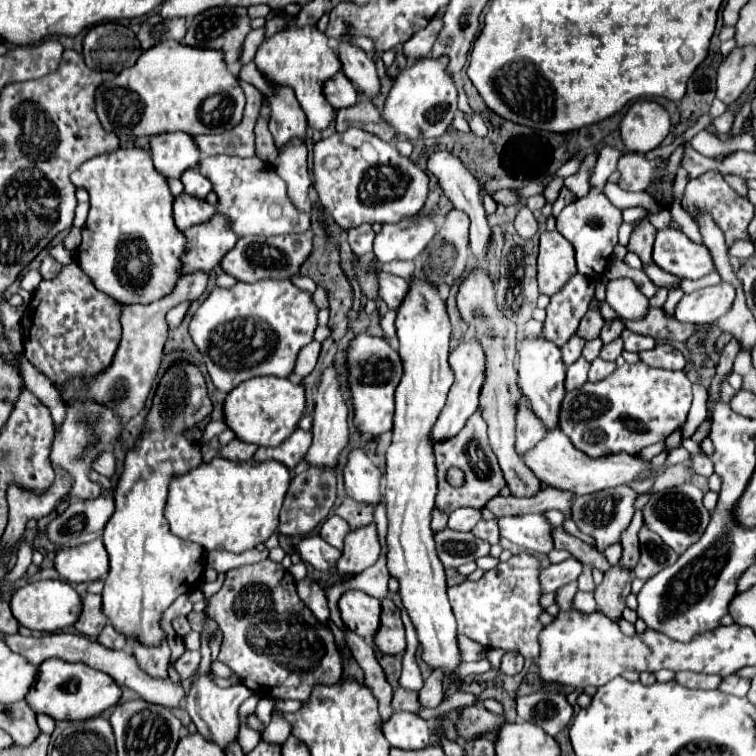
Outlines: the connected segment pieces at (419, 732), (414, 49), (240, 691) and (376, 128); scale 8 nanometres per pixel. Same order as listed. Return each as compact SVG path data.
M394 712L388 722L382 724L382 732L390 746L402 750L422 750L430 746L428 722L416 714Z
M432 18L432 22L428 22L428 26L424 30L416 32L408 42L404 42L402 52L404 52L406 60L416 62L416 60L426 58L430 54L430 50L432 50L432 44L434 44L440 28L442 28L442 22Z
M202 674L196 680L192 680L184 708L190 714L192 722L196 724L198 732L206 740L216 742L220 748L226 748L238 736L238 706L250 696L252 696L252 690L248 690L244 684L238 684L232 688L220 688L210 680L208 674Z
M360 100L360 102L356 102L356 106L338 110L336 130L344 132L348 128L366 130L366 132L376 134L380 140L386 140L386 142L390 142L396 136L396 132L392 132L392 126L388 126L382 120L378 108L370 100Z

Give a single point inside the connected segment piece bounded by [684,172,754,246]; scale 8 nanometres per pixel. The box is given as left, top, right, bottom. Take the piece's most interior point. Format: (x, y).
(732, 213)

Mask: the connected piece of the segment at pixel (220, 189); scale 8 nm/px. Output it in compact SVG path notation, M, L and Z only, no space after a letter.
M210 156L200 162L198 170L212 182L212 190L218 196L216 208L222 216L228 218L230 228L236 236L276 236L306 232L310 228L310 214L300 212L292 204L286 192L286 182L274 172L270 164L266 168L266 162L262 162L258 156Z

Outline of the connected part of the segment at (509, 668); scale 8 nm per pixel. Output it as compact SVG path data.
M510 650L510 652L504 654L502 664L500 664L500 670L502 670L504 674L518 674L518 672L522 670L522 666L524 666L522 654L516 654L516 652Z

